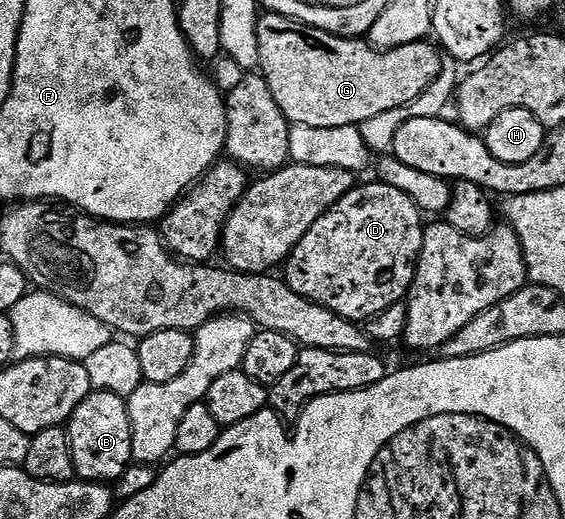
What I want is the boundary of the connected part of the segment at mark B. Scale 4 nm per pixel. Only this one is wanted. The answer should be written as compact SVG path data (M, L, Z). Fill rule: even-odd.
M91 390L89 397L76 405L68 430L74 473L79 480L110 485L134 463L130 409L127 400L116 393Z

